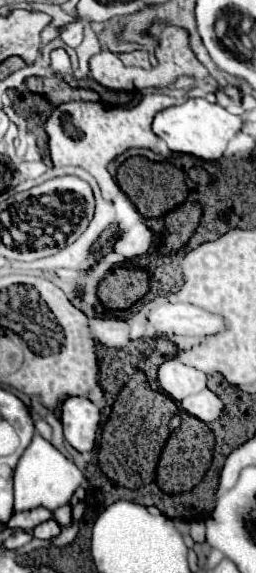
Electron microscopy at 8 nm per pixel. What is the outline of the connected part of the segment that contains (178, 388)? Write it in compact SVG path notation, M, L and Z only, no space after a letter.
M166 360L158 368L158 382L160 382L160 388L170 398L180 402L186 396L198 394L200 390L206 388L206 374L178 360Z

